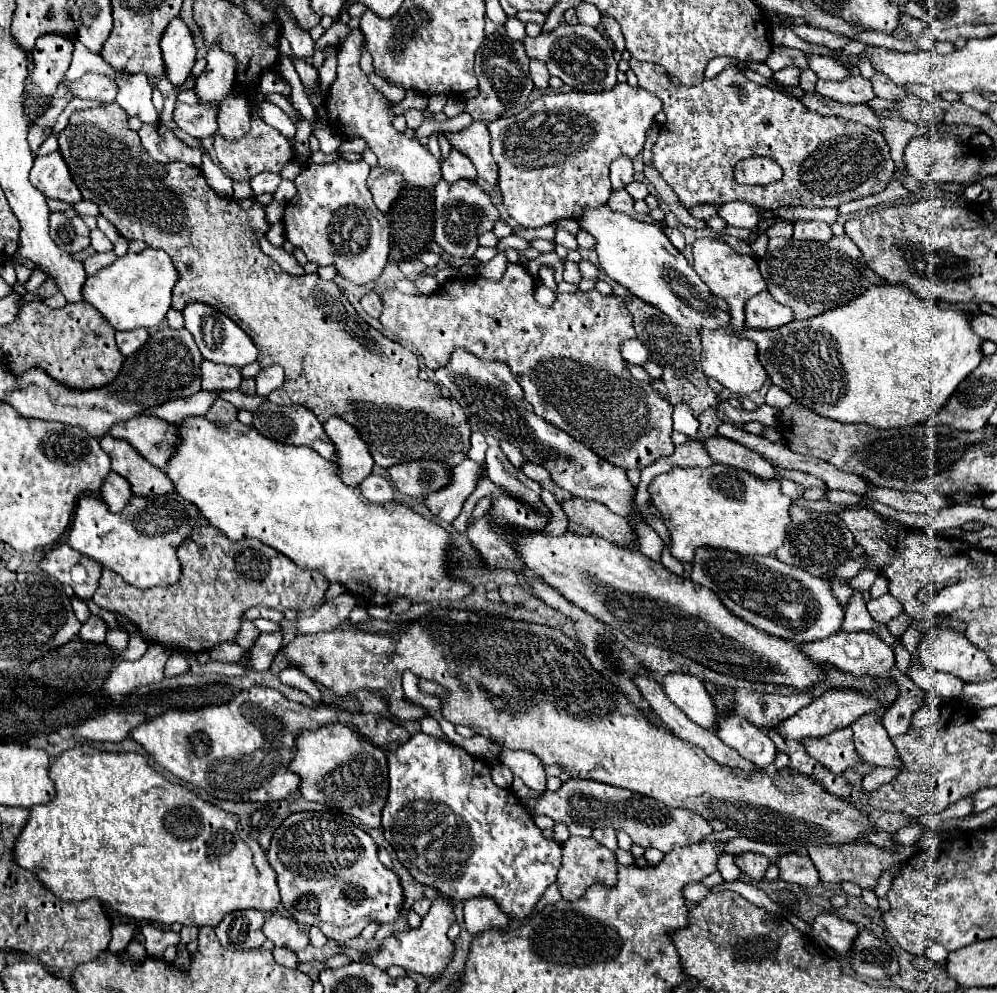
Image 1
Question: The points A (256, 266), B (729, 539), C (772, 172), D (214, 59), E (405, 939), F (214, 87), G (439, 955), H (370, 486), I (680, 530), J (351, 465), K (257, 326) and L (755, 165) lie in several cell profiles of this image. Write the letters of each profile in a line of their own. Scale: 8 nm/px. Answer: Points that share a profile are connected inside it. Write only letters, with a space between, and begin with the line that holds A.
A K
B I
C L
D F
E G
H
J

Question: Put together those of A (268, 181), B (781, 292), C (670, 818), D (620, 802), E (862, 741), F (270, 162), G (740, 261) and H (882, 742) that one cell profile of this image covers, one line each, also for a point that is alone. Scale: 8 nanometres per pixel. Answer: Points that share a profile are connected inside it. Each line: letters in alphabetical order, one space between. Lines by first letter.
A
B
C D
E H
F
G

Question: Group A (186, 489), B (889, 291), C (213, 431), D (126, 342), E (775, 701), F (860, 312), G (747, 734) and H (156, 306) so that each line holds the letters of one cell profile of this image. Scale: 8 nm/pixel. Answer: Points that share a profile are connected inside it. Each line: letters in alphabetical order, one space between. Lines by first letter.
A C
B F
D
E
G
H

